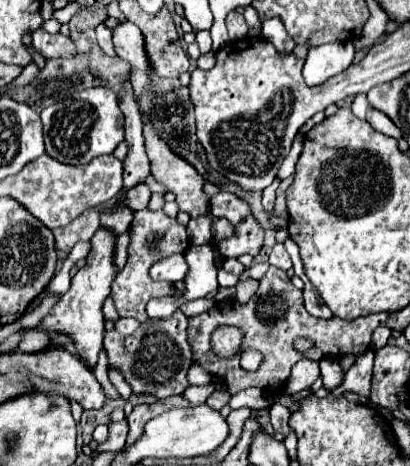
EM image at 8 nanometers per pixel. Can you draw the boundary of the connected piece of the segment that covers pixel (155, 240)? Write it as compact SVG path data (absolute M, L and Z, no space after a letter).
M136 211L132 219L130 233L130 251L126 267L116 275L112 283L112 297L120 317L134 317L138 321L146 321L146 303L152 297L170 297L174 293L174 283L156 283L150 279L150 267L160 259L160 253L184 253L190 247L186 227L176 219L168 217L164 211Z

